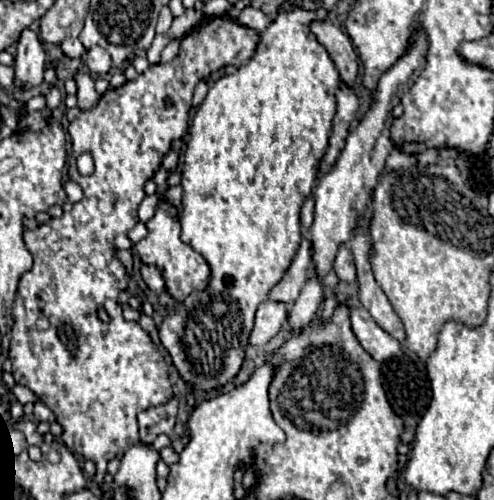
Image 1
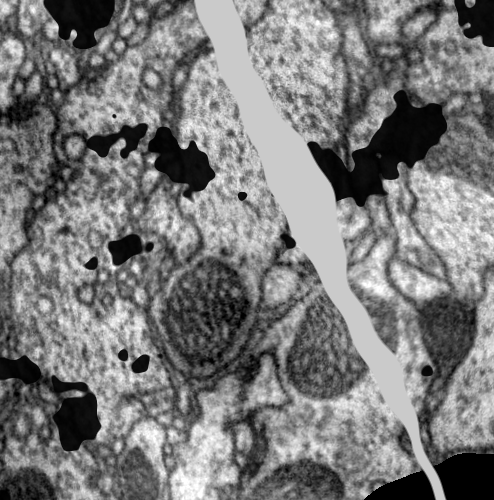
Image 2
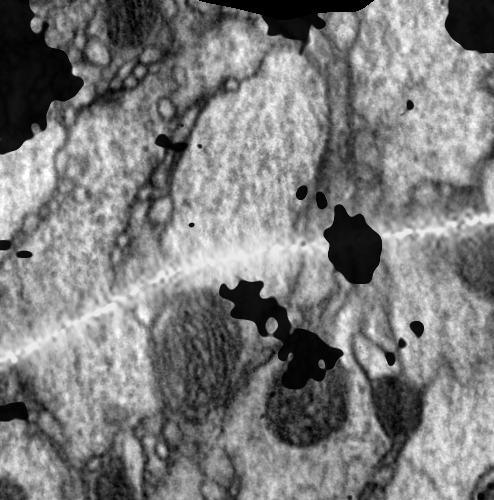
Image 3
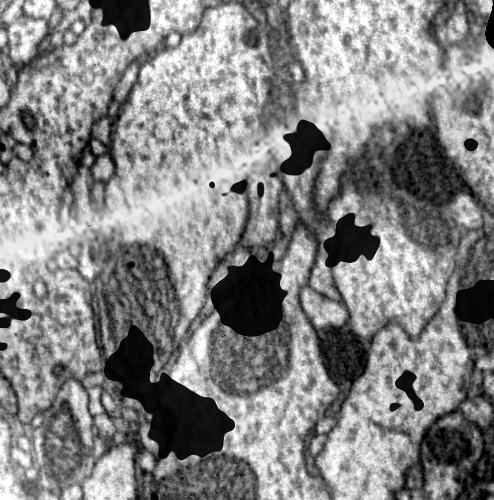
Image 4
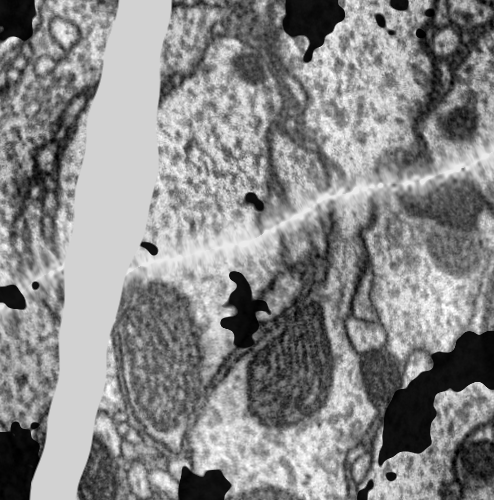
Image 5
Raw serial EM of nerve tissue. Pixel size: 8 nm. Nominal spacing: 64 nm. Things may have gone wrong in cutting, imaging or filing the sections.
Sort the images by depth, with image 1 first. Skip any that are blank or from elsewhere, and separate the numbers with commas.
1, 2, 3, 4, 5

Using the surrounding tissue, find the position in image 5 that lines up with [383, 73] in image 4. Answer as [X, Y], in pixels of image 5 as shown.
[381, 88]

